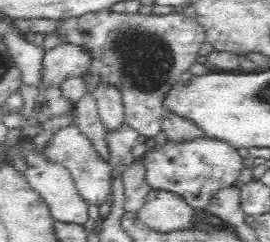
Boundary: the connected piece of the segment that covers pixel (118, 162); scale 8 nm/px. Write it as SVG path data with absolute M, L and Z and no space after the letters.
M127 124L119 126L113 132L107 132L105 139L107 139L110 156L108 163L112 168L115 168L115 166L129 166L138 159L138 136L139 134Z

